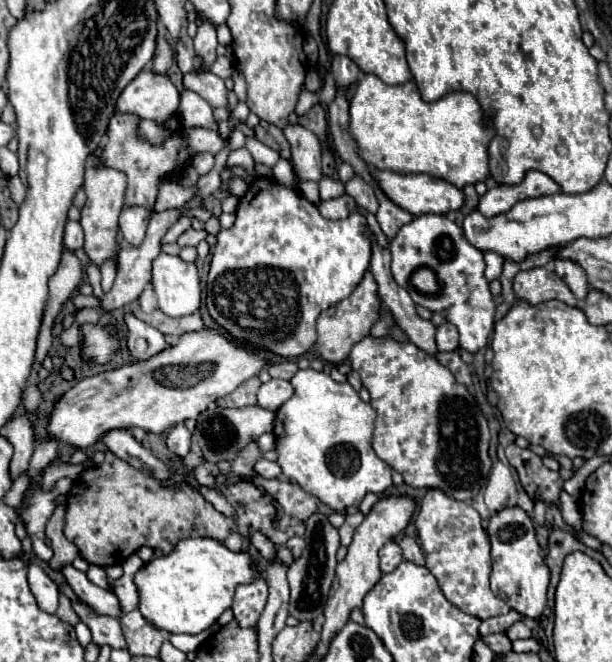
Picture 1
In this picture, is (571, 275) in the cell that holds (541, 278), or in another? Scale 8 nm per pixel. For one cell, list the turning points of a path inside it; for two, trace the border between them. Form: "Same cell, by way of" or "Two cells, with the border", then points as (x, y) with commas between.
Two cells, with the border (554, 271), (569, 286), (571, 292), (580, 303)

